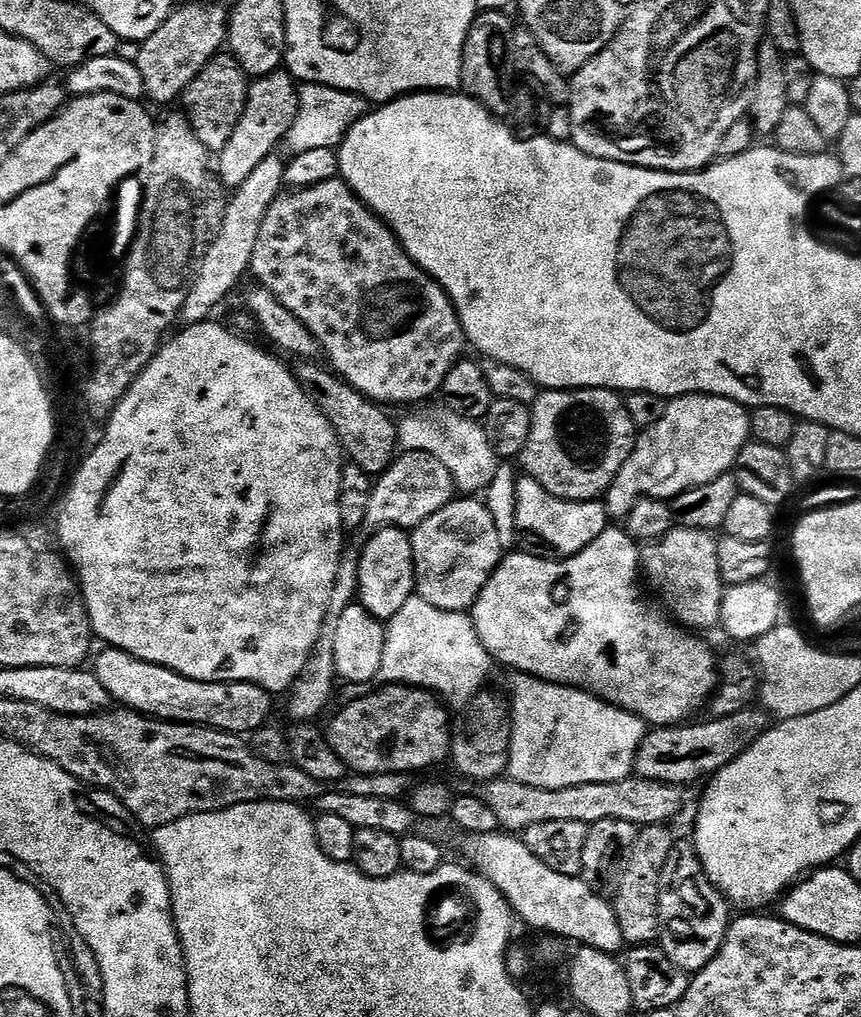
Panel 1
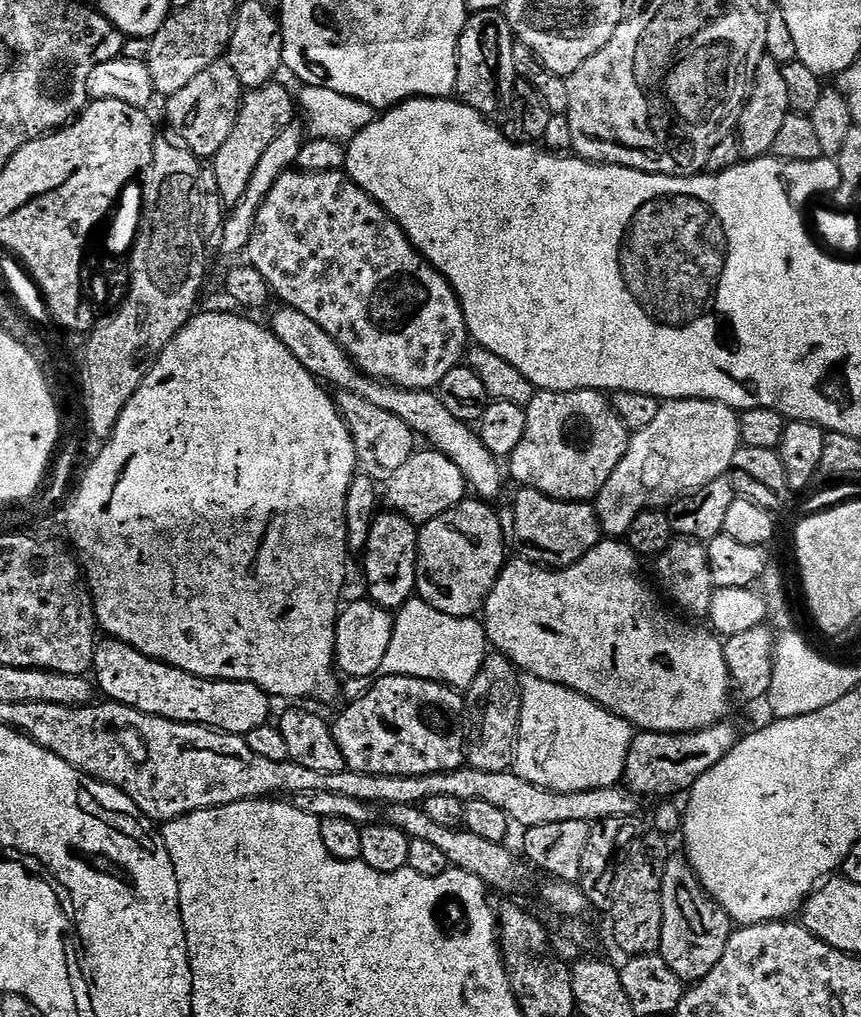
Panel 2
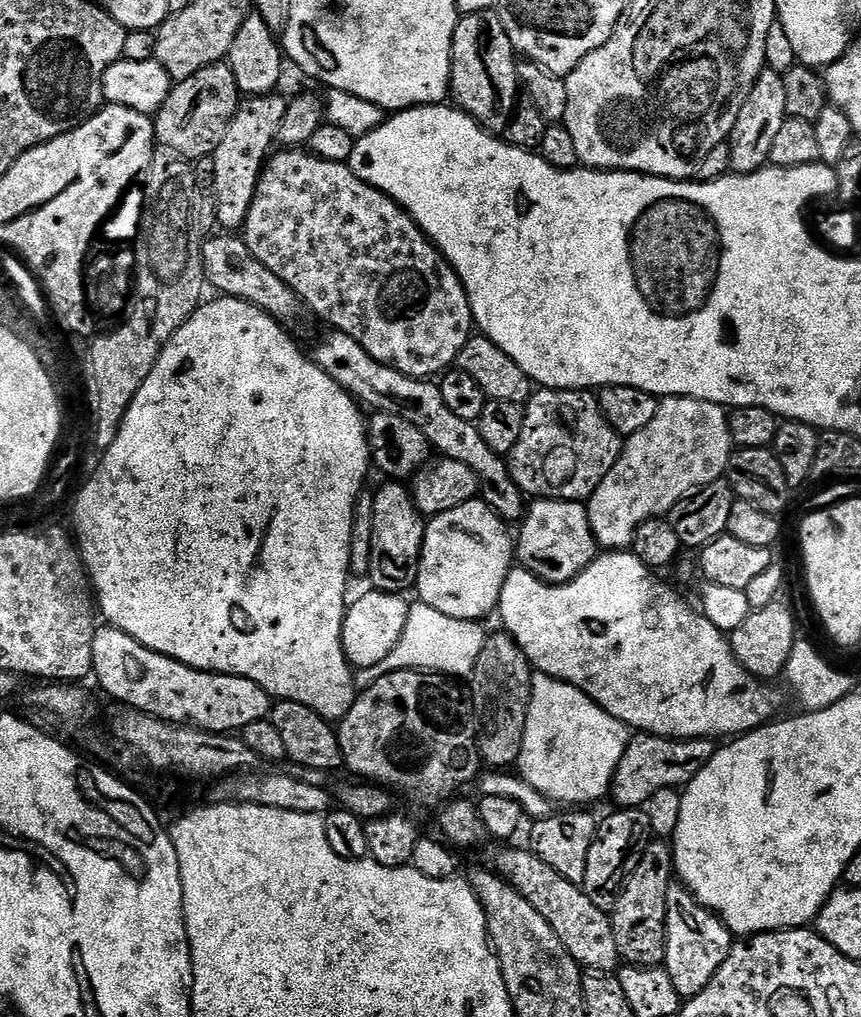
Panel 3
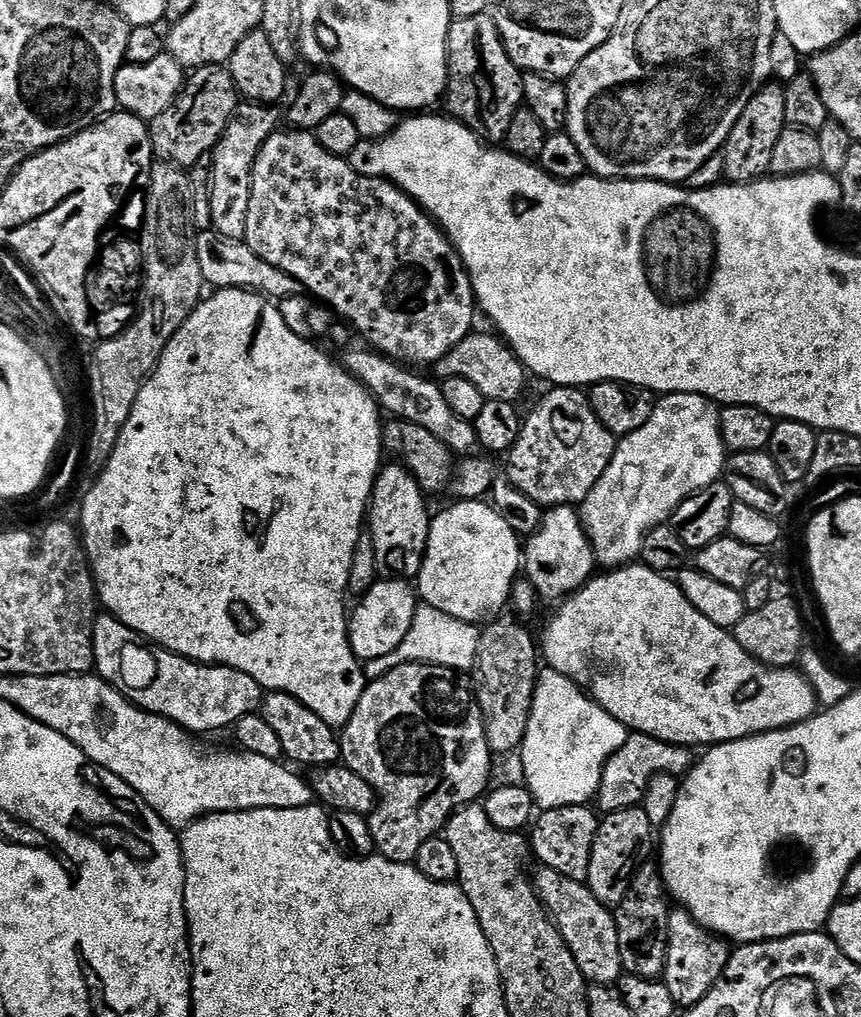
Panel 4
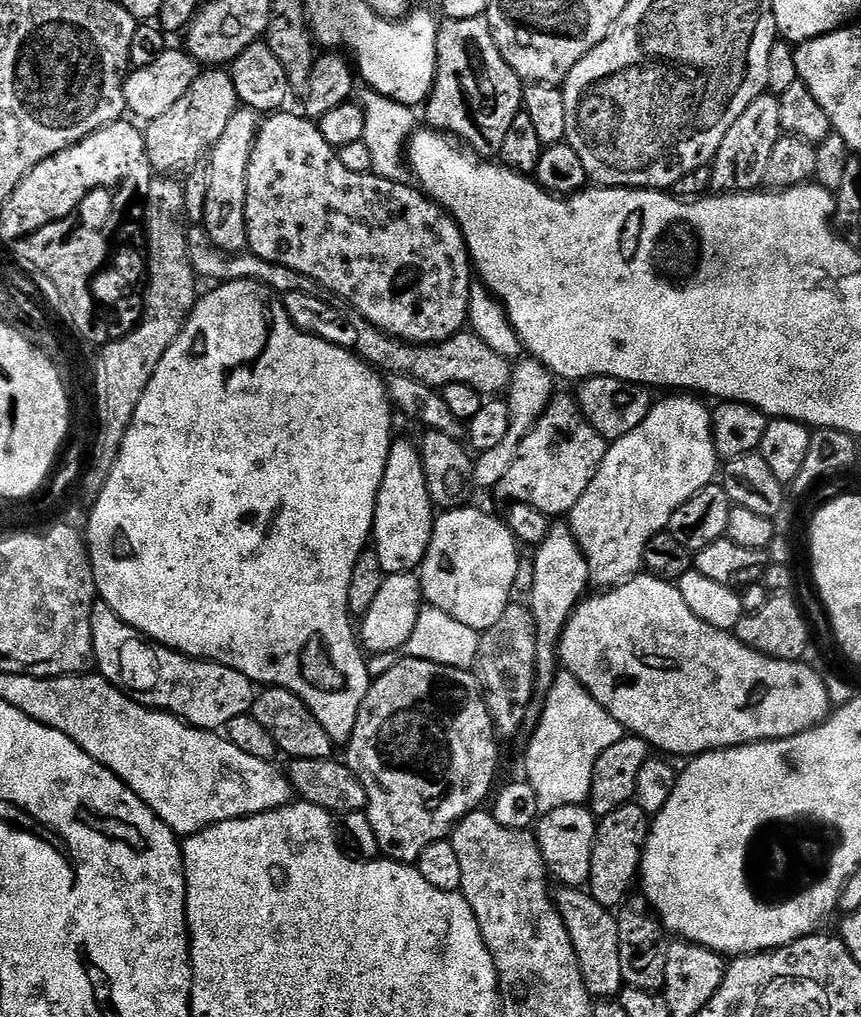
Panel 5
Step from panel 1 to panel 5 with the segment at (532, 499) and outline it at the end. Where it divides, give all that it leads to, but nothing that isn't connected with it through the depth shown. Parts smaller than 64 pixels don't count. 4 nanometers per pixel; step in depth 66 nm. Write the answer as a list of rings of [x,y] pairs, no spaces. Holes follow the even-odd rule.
[[[553,527],[546,542],[536,549],[532,560],[532,600],[530,607],[536,619],[536,687],[547,690],[552,687],[558,675],[558,653],[560,639],[576,607],[585,599],[590,588],[588,563],[582,554],[580,544],[574,538],[571,527]]]

